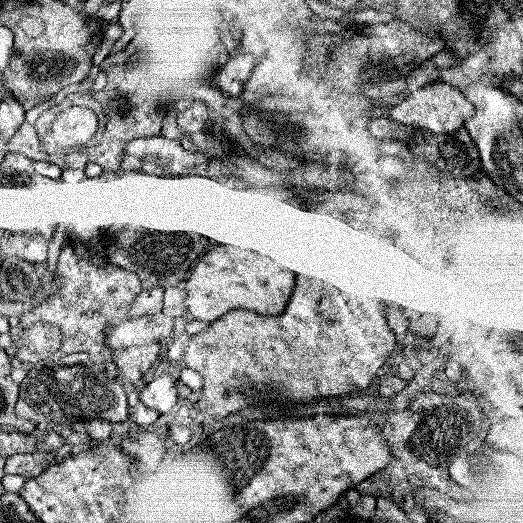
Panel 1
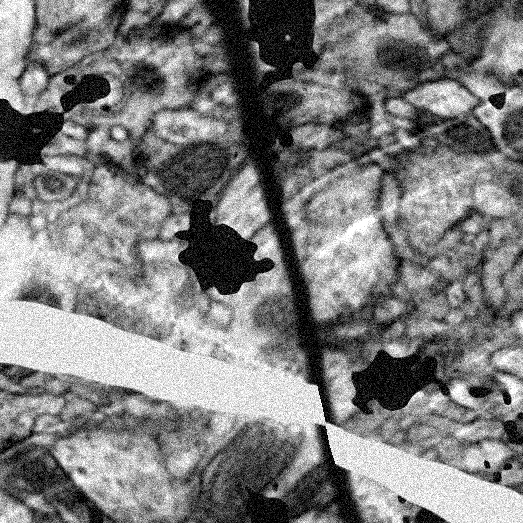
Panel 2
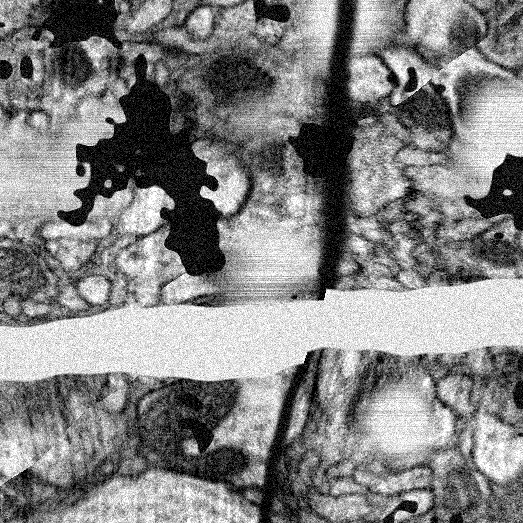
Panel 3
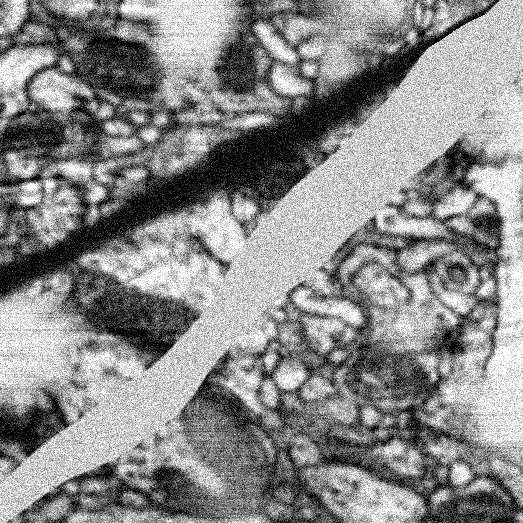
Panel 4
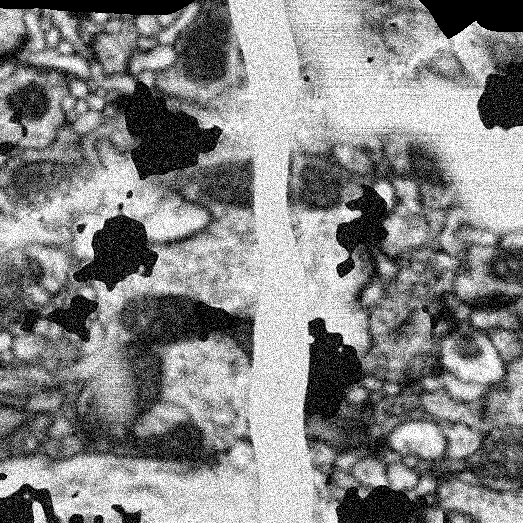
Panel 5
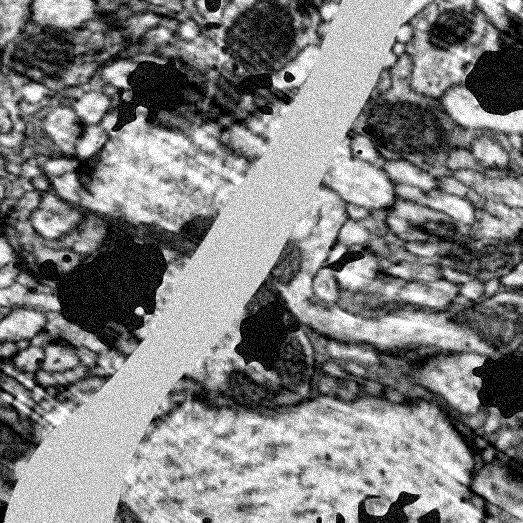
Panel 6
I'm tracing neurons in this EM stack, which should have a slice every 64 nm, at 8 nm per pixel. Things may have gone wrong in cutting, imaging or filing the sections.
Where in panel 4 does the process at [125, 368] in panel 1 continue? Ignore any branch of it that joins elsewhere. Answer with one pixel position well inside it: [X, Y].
[322, 335]

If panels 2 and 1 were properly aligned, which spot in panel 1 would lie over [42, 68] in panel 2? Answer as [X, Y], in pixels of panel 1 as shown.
[19, 100]

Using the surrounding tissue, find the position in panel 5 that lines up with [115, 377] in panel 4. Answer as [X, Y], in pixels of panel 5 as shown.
[192, 375]

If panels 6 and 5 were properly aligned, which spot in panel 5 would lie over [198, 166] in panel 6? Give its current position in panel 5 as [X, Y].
[216, 248]

